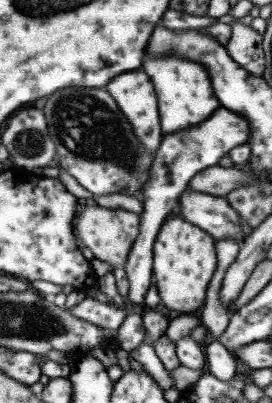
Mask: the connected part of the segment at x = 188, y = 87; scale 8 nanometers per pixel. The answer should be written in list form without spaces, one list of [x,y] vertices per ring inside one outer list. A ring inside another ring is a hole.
[[[160,57],[160,59],[144,59],[146,75],[150,77],[150,83],[154,85],[154,93],[158,99],[158,115],[160,115],[160,129],[162,135],[170,135],[174,131],[186,129],[190,125],[196,125],[200,121],[206,121],[220,103],[214,97],[210,79],[206,69],[192,61],[184,61],[178,57]]]

